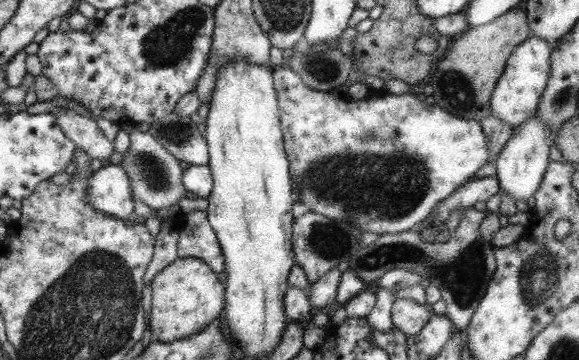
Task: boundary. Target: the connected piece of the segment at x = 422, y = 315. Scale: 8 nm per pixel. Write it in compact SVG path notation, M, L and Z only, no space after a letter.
M398 297L393 308L395 326L409 337L420 334L433 315L422 303L410 298Z

